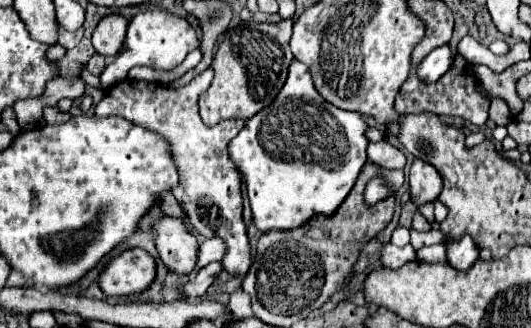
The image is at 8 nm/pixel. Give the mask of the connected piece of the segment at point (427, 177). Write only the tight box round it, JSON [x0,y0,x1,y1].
[409,159,443,205]

